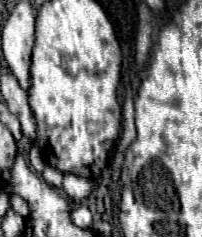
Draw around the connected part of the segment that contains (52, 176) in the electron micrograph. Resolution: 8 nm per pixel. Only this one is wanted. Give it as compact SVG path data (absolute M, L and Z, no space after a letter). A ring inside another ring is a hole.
M46 166L44 170L42 170L42 178L50 184L50 186L54 186L54 188L62 188L62 172L60 170L56 170L56 168L52 168L52 166Z

